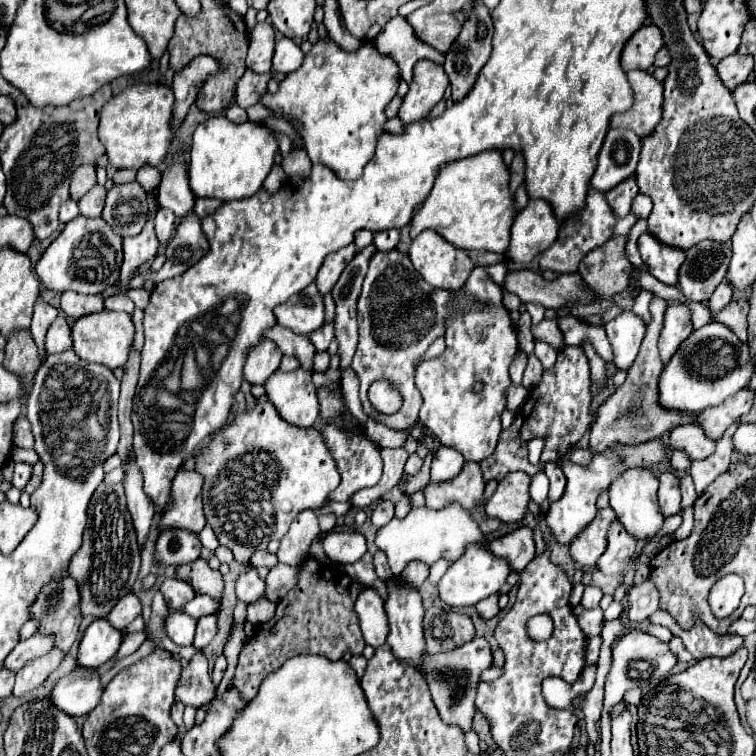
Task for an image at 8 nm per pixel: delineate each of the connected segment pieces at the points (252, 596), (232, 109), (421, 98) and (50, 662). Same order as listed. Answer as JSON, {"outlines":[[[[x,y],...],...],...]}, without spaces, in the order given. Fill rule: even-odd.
{"outlines":[[[[254,568],[244,572],[236,582],[236,596],[248,604],[258,602],[264,596],[264,590],[266,590],[266,582],[256,574]]],[[[232,102],[232,104],[226,108],[226,118],[232,120],[232,122],[246,122],[246,120],[248,120],[246,110],[242,110],[236,102]]],[[[418,60],[414,66],[414,80],[398,112],[404,124],[422,120],[444,98],[448,88],[448,76],[444,68],[432,60]]],[[[52,648],[48,654],[34,658],[28,666],[24,666],[20,672],[16,672],[16,686],[14,696],[22,696],[34,688],[38,688],[64,660],[64,652],[60,648]]]]}

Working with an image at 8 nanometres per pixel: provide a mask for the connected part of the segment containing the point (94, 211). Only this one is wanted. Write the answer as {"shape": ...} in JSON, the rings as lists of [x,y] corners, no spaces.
{"shape":[[[94,186],[88,194],[84,194],[78,202],[80,214],[86,218],[98,218],[104,210],[104,200],[106,200],[106,188],[104,186]]]}

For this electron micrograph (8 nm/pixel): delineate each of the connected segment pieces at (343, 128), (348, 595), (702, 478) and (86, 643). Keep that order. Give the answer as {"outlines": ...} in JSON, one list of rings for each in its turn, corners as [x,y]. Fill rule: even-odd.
{"outlines":[[[[318,36],[318,40],[312,44],[310,52],[306,54],[304,64],[298,70],[290,72],[280,82],[276,94],[266,92],[262,98],[262,104],[268,106],[270,110],[282,112],[296,120],[302,120],[302,124],[304,124],[302,140],[304,140],[304,148],[312,160],[312,164],[324,164],[336,176],[346,178],[346,180],[356,180],[360,176],[364,164],[368,164],[374,156],[376,140],[380,138],[380,132],[384,132],[384,124],[388,120],[384,116],[384,108],[396,96],[398,84],[400,84],[398,64],[394,62],[392,56],[380,54],[374,42],[364,42],[358,50],[346,52],[340,46],[336,46],[336,42],[330,40],[330,36],[328,38]],[[316,56],[322,56],[320,66],[314,64]]],[[[304,560],[296,588],[278,602],[274,618],[256,628],[256,638],[250,640],[238,656],[234,686],[240,690],[242,700],[250,702],[252,696],[258,694],[260,684],[296,654],[324,654],[332,660],[340,660],[344,650],[350,648],[352,654],[362,654],[364,638],[354,612],[354,602],[362,588],[364,584],[334,570],[330,564]]],[[[739,422],[733,423],[724,432],[724,436],[718,440],[718,448],[712,456],[704,460],[696,460],[690,466],[690,474],[696,484],[696,494],[702,494],[720,474],[724,474],[730,466],[730,456],[732,456],[732,434],[737,430]]],[[[106,618],[94,620],[84,632],[84,638],[80,642],[78,666],[100,668],[106,660],[110,660],[118,652],[122,638],[124,634],[118,628],[114,628]]]]}

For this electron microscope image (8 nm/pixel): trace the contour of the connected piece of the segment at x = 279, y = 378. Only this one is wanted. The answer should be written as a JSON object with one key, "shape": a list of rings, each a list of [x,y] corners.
{"shape":[[[304,368],[294,372],[276,370],[268,384],[264,384],[270,402],[278,408],[280,416],[300,428],[314,426],[320,414],[316,386]]]}

